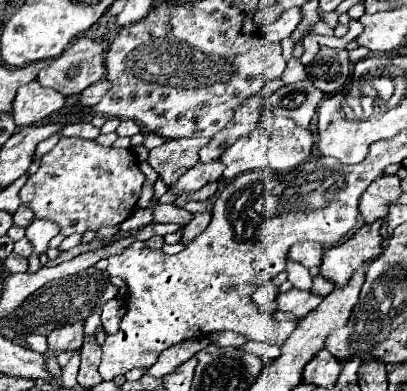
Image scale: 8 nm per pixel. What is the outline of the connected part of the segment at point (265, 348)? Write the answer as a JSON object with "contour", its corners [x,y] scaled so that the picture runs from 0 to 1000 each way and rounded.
{"contour":[[[604,872],[590,893],[604,898],[604,903],[619,903],[629,913],[639,913],[644,923],[673,923],[688,908],[683,887],[658,882],[658,877],[629,877],[629,872]]]}

